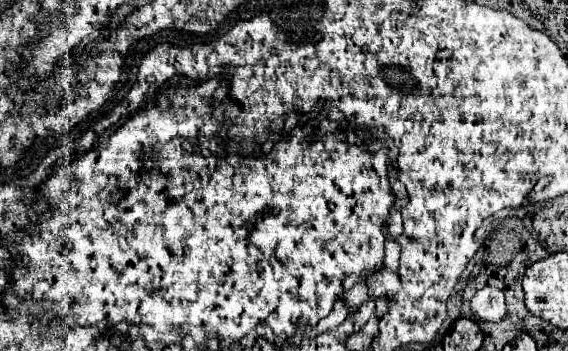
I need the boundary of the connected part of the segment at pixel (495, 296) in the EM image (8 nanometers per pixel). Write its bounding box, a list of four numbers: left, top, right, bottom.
[471,288,507,320]

